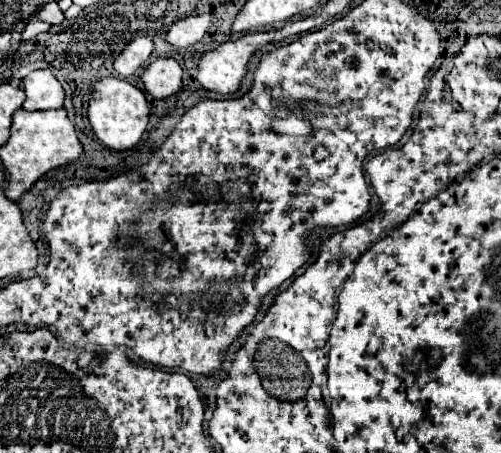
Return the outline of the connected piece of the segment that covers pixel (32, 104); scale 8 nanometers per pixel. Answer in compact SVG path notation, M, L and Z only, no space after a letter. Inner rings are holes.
M32 71L22 81L22 87L26 91L22 109L26 111L48 111L64 105L64 89L50 71Z

